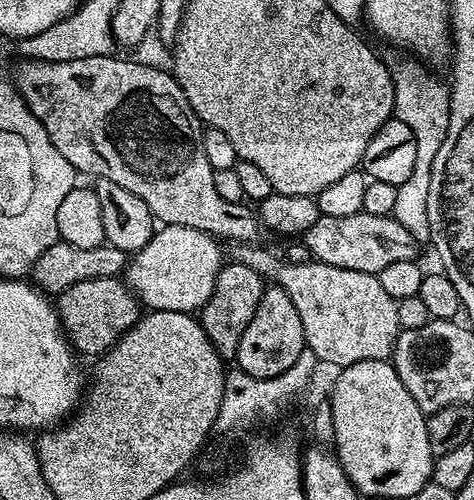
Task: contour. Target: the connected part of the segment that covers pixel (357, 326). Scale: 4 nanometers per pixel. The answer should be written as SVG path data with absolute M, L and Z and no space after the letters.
M251 242L238 243L234 247L237 248L232 256L234 261L251 267L262 276L262 279L275 278L274 283L284 289L294 303L295 310L303 322L306 347L315 352L320 363L342 368L355 362L386 360L392 355L394 343L400 332L398 306L397 301L384 292L377 276L367 274L365 271L344 270L343 267L314 260L305 264L289 264L278 253L276 255L271 249L259 245Z

